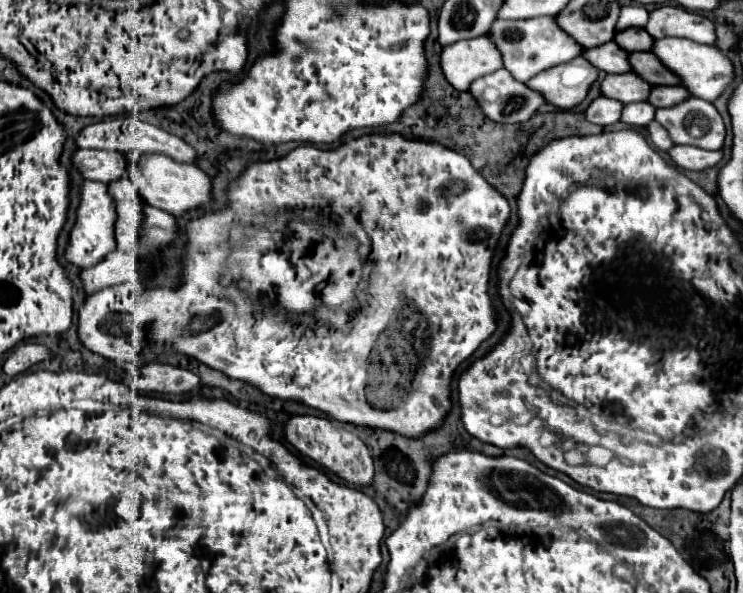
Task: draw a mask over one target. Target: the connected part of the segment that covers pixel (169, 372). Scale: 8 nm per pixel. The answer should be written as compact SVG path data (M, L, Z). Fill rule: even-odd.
M155 362L155 364L145 366L145 374L139 376L137 390L181 394L181 392L189 392L197 386L199 386L199 376L195 376L191 370Z

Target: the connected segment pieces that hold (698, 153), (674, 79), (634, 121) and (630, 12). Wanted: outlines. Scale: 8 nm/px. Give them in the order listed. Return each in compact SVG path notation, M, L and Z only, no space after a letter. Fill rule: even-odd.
M673 146L669 150L675 166L685 170L705 170L721 162L723 150L703 150L699 146Z
M633 52L629 56L629 62L633 62L635 74L639 74L641 78L645 78L647 82L651 82L655 86L681 84L681 78L677 74L673 74L669 68L665 68L665 64L661 64L653 52Z
M639 102L639 104L627 104L623 110L621 120L631 124L631 126L649 126L655 120L655 106L649 102Z
M623 6L615 32L623 32L627 28L645 28L647 22L649 22L649 12L643 6Z

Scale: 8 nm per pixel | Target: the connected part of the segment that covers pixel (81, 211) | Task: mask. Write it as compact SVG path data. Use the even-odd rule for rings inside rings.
M85 180L81 190L81 204L77 208L77 222L71 230L69 248L67 248L67 260L79 268L91 268L99 264L109 252L117 248L115 240L115 222L117 222L117 210L115 202L109 194L109 188L105 182L93 182Z

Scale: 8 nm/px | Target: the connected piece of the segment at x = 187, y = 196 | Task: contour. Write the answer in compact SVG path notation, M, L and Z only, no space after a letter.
M129 154L131 162L133 158L137 158L137 162L141 162L141 170L129 170L129 178L137 184L141 196L145 198L145 202L149 206L155 206L175 218L203 206L203 204L209 204L213 200L213 184L211 184L211 178L197 166L183 166L183 164L177 164L173 162L171 158L165 158L165 156L135 156L135 154Z

